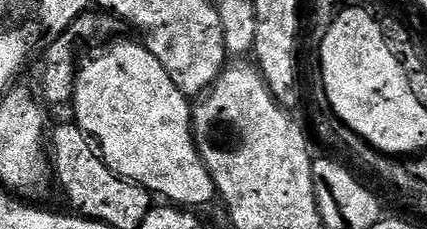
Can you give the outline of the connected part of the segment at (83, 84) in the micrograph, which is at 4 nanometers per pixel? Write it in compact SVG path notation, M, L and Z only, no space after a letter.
M113 40L108 44L102 45L101 50L94 58L89 58L80 63L77 68L77 76L73 80L73 100L71 109L75 117L76 125L80 126L90 139L95 143L100 155L105 159L105 163L121 178L127 178L131 182L138 182L143 188L147 188L150 194L160 196L162 194L164 201L169 204L176 204L181 208L204 208L208 202L214 201L218 197L215 184L211 180L211 176L207 172L207 168L203 164L201 154L197 151L197 143L193 140L193 112L191 109L190 99L183 92L179 92L179 88L175 88L175 80L171 80L171 76L167 76L167 72L163 69L163 64L159 64L159 60L155 60L155 56L151 56L149 49L140 41L138 42L117 42L121 40Z

